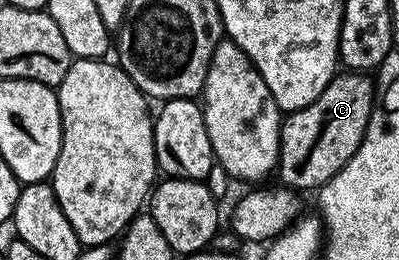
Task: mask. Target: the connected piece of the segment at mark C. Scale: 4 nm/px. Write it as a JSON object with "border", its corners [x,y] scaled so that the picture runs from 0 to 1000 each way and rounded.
{"border":[[[847,277],[810,354],[782,392],[737,435],[719,435],[704,473],[692,669],[704,712],[749,738],[794,735],[902,569],[917,481],[937,423],[942,315],[917,277]]]}

